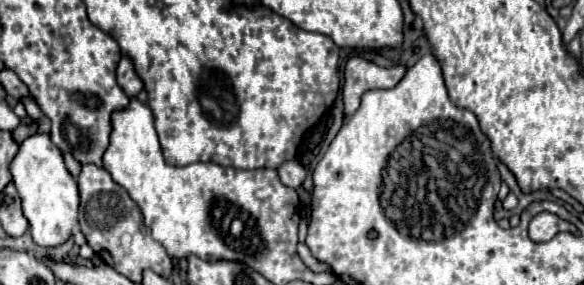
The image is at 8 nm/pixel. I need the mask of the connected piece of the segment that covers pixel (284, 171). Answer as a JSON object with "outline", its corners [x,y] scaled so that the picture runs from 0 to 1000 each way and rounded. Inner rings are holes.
{"outline":[[[491,565],[485,572],[478,593],[474,593],[478,621],[481,621],[481,642],[498,656],[498,663],[512,663],[519,628],[526,621],[526,600],[509,572],[509,565]]]}

